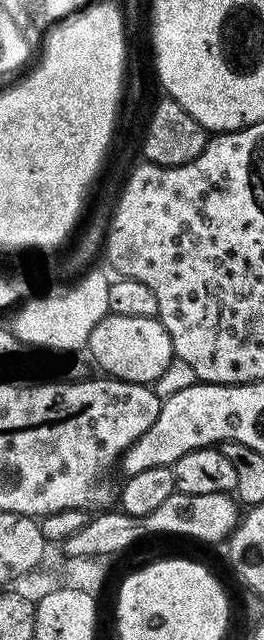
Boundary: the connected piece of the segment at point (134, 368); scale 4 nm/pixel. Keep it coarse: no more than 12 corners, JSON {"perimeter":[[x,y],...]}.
{"perimeter":[[108,313],[87,351],[98,371],[152,384],[173,362],[157,318]]}

